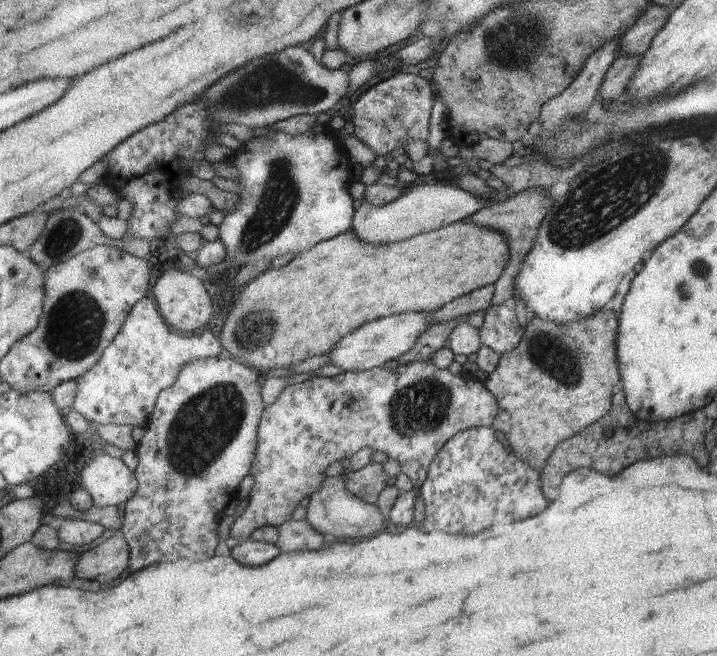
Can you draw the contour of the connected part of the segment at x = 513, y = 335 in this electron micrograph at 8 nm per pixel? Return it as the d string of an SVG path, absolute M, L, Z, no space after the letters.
M513 305L490 306L484 313L484 323L479 329L482 345L499 355L514 350L522 338L523 329L518 324Z

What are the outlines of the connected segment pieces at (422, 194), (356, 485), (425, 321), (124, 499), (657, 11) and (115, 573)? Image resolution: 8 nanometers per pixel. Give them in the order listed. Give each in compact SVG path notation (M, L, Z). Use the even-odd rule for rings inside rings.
M424 184L416 186L390 204L376 206L368 204L366 200L360 200L357 214L354 216L354 234L359 241L364 244L374 244L374 242L398 242L410 236L416 236L420 232L430 232L438 230L442 226L448 226L452 222L464 221L471 218L474 212L478 212L489 202L496 203L504 197L501 193L494 195L488 200L478 198L478 196L464 191L459 186L447 184Z
M370 462L357 471L348 471L344 482L346 488L364 502L375 504L381 490L388 486L388 474L384 472L383 464Z
M404 312L388 317L381 317L364 323L357 331L334 344L330 350L330 363L346 372L360 372L362 370L391 365L402 354L414 348L417 339L435 323L430 320L431 312Z
M108 454L93 455L91 461L83 467L78 484L91 492L95 504L101 507L127 504L138 494L140 488L137 472L130 470L121 458L114 458Z
M659 5L648 7L637 22L621 36L619 57L622 54L642 56L648 51L653 44L654 36L661 32L661 28L666 24L671 12L671 8L667 9Z
M119 529L115 536L81 554L77 566L78 582L90 579L100 584L112 584L130 568L131 546Z

